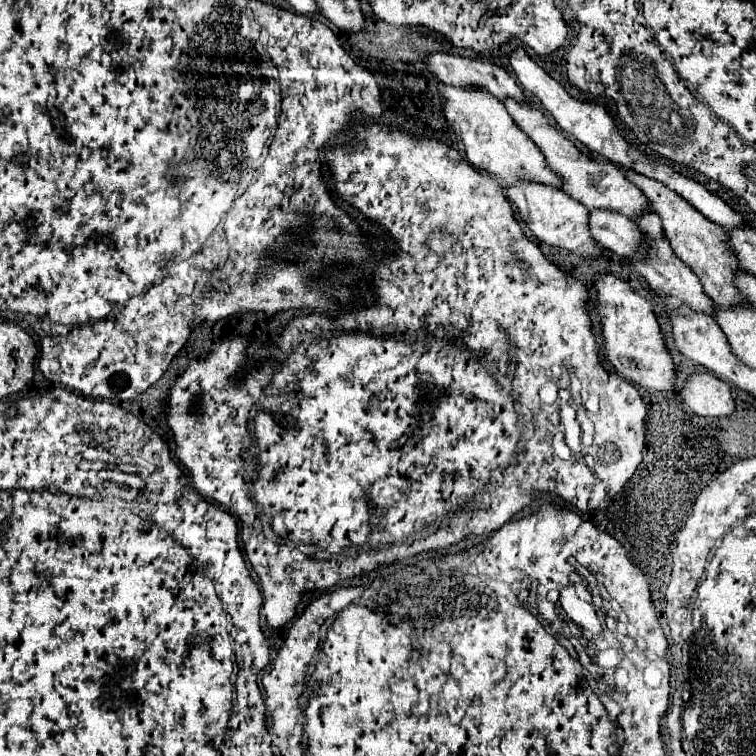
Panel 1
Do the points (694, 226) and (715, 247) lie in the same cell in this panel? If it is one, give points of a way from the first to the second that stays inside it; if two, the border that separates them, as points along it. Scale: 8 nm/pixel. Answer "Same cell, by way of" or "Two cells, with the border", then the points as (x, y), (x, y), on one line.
Same cell, by way of (706, 235)

